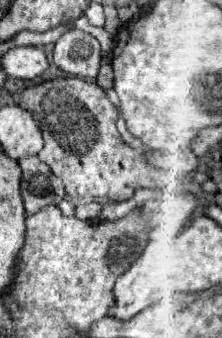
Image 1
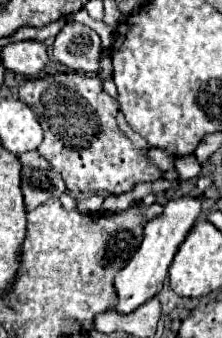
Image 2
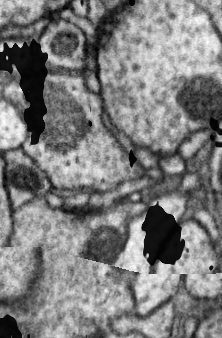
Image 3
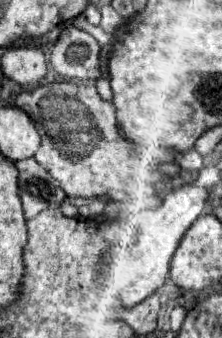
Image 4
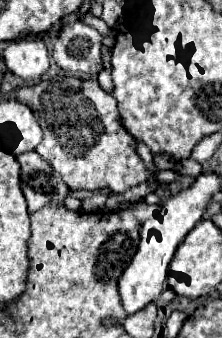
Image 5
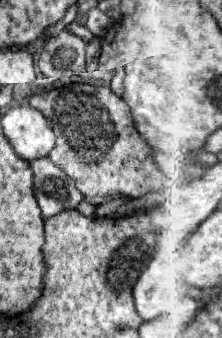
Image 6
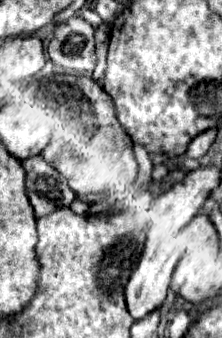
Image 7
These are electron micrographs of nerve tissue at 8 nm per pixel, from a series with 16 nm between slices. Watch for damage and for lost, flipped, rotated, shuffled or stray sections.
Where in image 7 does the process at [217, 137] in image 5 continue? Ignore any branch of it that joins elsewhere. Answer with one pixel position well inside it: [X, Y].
[201, 145]

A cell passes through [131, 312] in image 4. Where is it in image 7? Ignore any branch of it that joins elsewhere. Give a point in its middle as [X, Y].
[144, 334]

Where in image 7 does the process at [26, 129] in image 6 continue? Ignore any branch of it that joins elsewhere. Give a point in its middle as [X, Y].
[21, 128]

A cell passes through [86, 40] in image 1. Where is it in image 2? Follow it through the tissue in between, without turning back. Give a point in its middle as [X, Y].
[78, 48]

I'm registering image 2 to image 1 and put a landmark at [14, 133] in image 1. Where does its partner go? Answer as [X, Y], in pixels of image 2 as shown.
[14, 127]

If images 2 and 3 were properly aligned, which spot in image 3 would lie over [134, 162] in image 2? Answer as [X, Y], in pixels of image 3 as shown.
[119, 160]

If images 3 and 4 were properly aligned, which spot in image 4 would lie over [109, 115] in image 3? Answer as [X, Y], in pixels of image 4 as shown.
[122, 124]

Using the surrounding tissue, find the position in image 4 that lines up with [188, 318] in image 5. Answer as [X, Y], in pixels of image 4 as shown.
[190, 311]

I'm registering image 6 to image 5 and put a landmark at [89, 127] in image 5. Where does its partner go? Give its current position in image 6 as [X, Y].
[102, 133]

